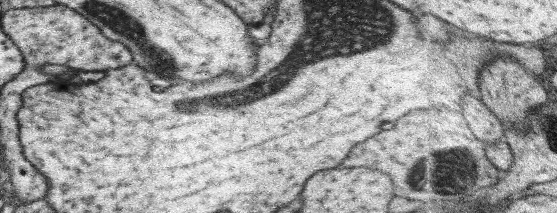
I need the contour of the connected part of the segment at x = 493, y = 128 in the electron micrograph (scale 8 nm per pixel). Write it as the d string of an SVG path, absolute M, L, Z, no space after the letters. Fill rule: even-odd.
M468 95L462 103L461 111L468 127L478 140L484 143L506 140L506 127L503 121L480 99Z

